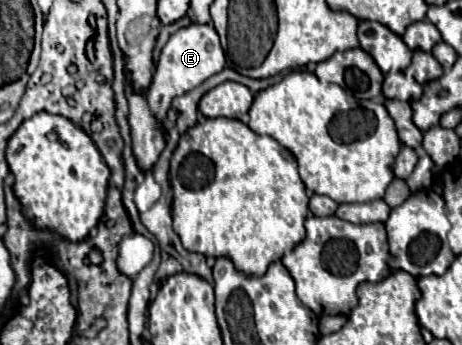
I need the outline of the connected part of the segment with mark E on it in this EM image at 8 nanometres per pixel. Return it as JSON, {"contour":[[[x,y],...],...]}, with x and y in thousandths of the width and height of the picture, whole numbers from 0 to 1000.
{"contour":[[[409,70],[400,81],[387,81],[366,122],[348,139],[348,162],[340,180],[340,209],[331,220],[331,249],[323,249],[323,307],[335,336],[348,348],[361,330],[361,313],[379,278],[392,278],[409,267],[413,255],[444,238],[452,220],[478,209],[487,197],[487,151],[474,122],[470,87],[461,87],[461,70]]]}

